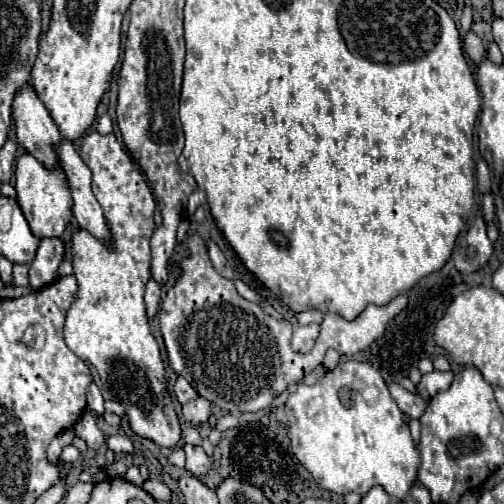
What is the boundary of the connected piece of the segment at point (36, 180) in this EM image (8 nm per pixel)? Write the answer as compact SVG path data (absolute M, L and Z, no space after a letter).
M23 154L15 164L15 190L17 202L37 238L59 238L71 220L71 192L61 170L47 170L31 154Z

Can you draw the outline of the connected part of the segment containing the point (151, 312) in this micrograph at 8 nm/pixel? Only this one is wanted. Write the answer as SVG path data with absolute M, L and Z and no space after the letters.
M149 280L147 290L145 290L145 306L147 306L147 318L149 318L149 322L151 322L151 320L155 318L155 314L157 314L159 300L161 300L161 288L159 288L153 280Z

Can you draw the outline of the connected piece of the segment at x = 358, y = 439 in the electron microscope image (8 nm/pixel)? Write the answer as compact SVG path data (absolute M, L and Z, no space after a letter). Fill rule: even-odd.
M345 360L313 386L299 384L285 402L285 414L289 420L291 450L321 488L345 496L347 492L367 494L379 484L393 502L399 502L413 486L419 468L419 450L383 376L369 364ZM341 388L355 392L355 400L349 406L339 400Z

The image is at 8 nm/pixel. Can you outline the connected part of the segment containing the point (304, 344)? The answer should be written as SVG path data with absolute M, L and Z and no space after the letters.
M307 324L307 326L297 326L293 330L291 346L295 352L309 352L319 336L319 324Z

